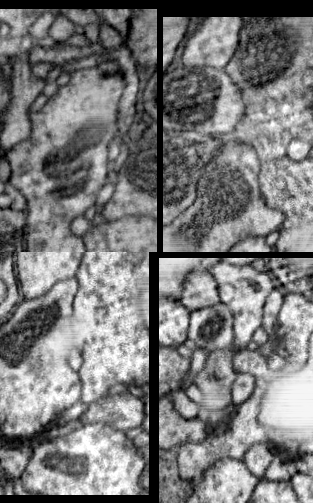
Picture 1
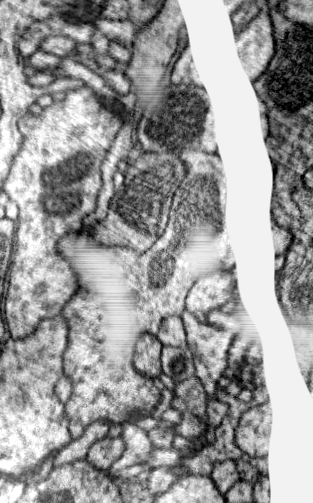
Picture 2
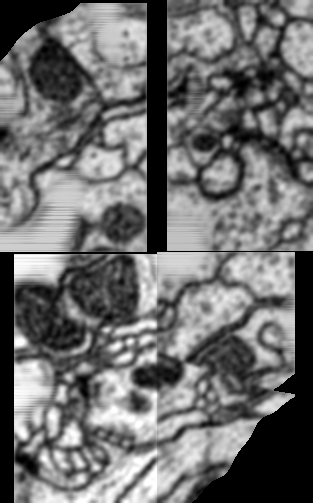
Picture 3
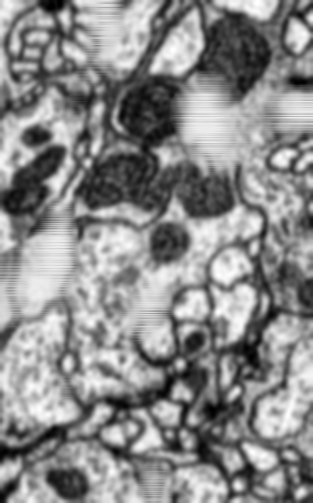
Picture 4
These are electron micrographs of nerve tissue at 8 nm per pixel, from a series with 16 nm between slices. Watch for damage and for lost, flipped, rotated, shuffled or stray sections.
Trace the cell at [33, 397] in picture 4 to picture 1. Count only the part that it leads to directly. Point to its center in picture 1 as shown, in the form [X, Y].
[25, 363]

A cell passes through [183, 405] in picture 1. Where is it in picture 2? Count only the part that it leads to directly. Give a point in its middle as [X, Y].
[163, 438]

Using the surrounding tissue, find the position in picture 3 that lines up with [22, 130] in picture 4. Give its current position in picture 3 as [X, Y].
[143, 418]

